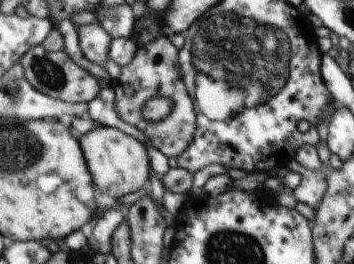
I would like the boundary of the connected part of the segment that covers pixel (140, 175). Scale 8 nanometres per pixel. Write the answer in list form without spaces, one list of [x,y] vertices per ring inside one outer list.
[[[97,126],[79,138],[80,148],[87,162],[93,182],[102,192],[116,200],[141,188],[149,176],[149,162],[145,156],[145,147],[137,139],[115,129],[115,127]]]

